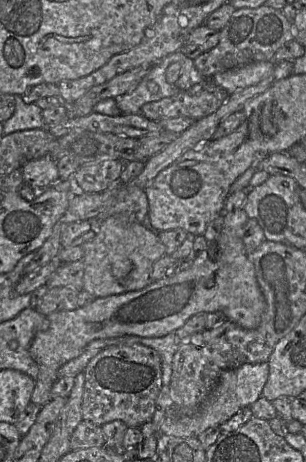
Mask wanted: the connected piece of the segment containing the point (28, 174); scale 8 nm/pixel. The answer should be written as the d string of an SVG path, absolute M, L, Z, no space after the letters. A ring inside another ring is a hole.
M50 156L27 161L20 172L24 182L34 189L71 188L71 182L60 181L57 162Z

